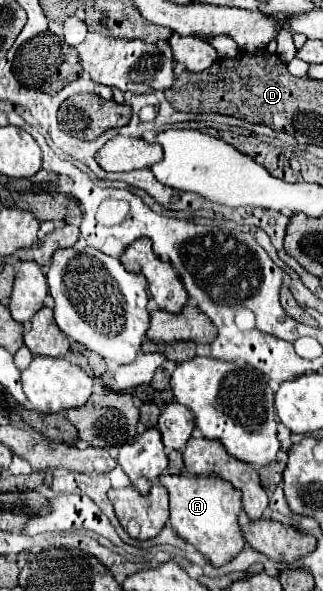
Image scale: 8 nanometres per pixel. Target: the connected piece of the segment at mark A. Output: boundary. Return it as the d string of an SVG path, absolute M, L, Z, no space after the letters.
M161 474L159 482L169 490L169 510L171 526L175 532L193 544L213 566L223 566L245 546L241 528L237 524L237 514L241 510L241 490L221 476L189 476L189 474Z

